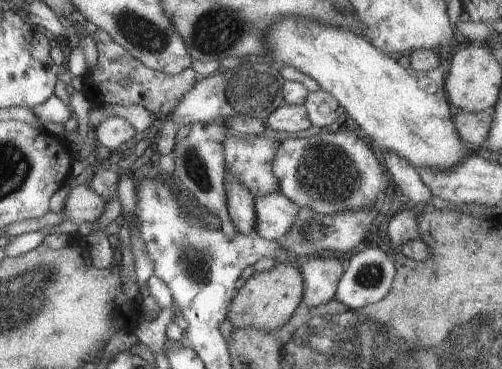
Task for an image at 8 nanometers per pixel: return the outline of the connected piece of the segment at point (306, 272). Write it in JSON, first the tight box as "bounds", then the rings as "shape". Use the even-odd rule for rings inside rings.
{"bounds":[302,256,344,308],"shape":[[[334,256],[323,259],[311,257],[302,267],[303,297],[302,303],[316,308],[335,299],[337,286],[344,274],[342,263]]]}

